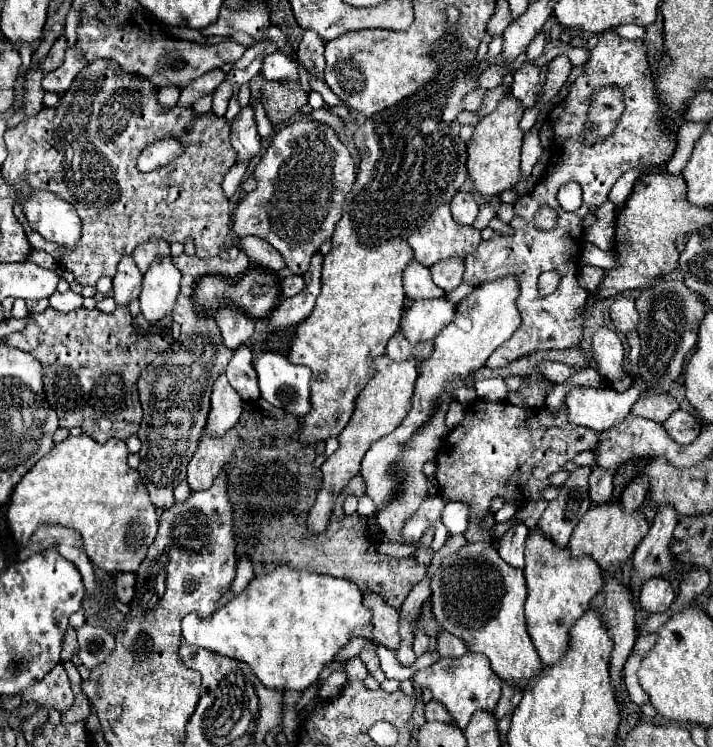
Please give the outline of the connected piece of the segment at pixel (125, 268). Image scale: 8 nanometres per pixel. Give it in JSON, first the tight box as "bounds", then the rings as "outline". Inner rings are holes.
{"bounds":[113,256,141,306],"outline":[[[131,256],[121,258],[117,266],[117,274],[113,278],[113,298],[119,306],[129,304],[141,292],[141,272]]]}

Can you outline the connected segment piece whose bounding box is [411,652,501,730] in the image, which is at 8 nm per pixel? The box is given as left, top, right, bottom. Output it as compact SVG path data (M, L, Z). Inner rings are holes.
M467 652L465 656L459 658L441 658L439 662L435 662L425 670L417 670L411 680L421 688L429 688L433 700L445 704L445 708L449 710L449 714L453 716L453 720L461 730L467 728L469 718L477 710L493 712L501 696L501 678L491 670L491 664L485 658L485 654L475 652Z

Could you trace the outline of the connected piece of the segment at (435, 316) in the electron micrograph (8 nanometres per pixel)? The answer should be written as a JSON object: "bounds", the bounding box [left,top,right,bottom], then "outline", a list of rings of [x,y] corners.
{"bounds":[401,296,457,342],"outline":[[[449,296],[413,302],[401,320],[403,334],[413,342],[433,342],[433,338],[445,328],[455,316],[457,304]]]}

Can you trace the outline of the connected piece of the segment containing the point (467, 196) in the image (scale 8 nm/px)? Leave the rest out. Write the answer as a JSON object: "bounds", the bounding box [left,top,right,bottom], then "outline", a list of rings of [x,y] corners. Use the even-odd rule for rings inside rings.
{"bounds":[451,192,479,224],"outline":[[[457,192],[451,200],[453,220],[459,224],[473,224],[477,218],[479,204],[471,192]]]}

